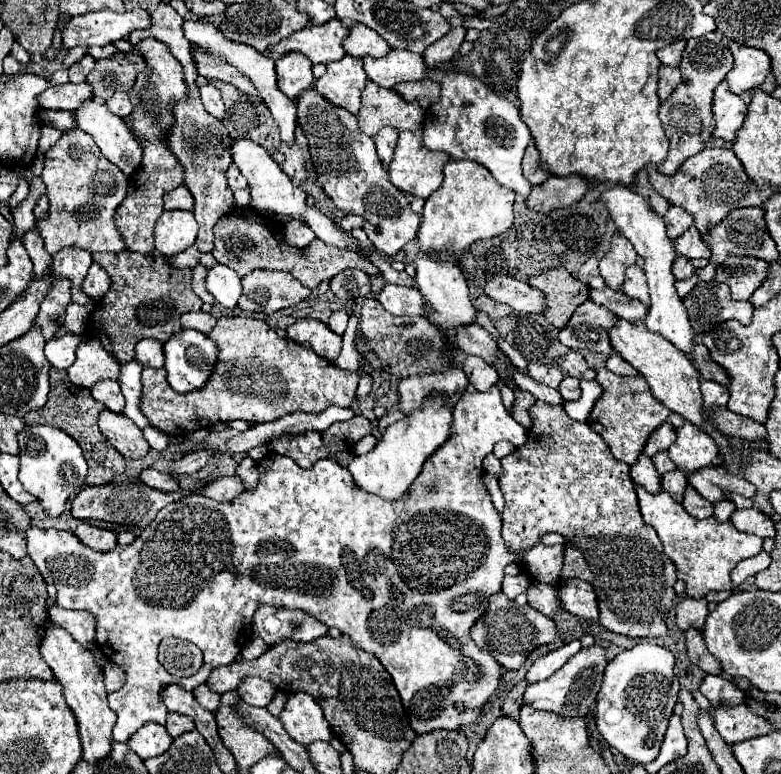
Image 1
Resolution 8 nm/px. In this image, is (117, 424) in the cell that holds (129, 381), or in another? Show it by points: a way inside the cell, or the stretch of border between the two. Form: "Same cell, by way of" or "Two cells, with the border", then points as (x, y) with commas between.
Two cells, with the border (123, 414), (127, 418), (130, 418), (136, 425), (138, 425), (138, 427), (140, 427), (140, 429), (143, 430)

